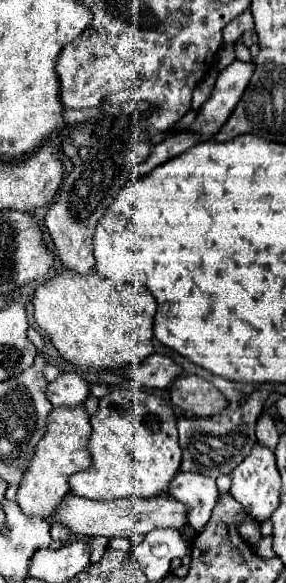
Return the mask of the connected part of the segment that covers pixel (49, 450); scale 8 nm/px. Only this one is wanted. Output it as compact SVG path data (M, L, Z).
M84 405L54 407L50 411L50 415L46 417L46 433L36 445L28 469L18 485L16 503L24 513L32 517L44 517L44 519L52 515L56 505L70 491L68 477L76 471L88 469L92 463L88 449L84 449L84 443L88 447L88 439L90 439L90 415L86 413Z

